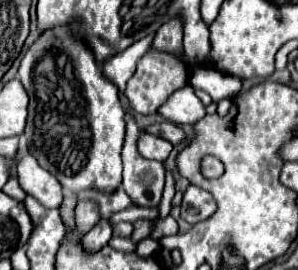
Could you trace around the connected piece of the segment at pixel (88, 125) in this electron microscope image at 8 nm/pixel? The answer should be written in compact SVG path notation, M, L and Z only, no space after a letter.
M58 26L50 32L44 32L22 58L18 76L30 98L24 136L28 140L28 152L38 160L38 164L52 176L56 176L62 188L68 192L78 194L86 188L100 190L106 194L116 192L122 180L120 152L126 134L124 110L122 104L118 104L116 86L110 80L102 78L100 64L94 60L86 44L74 34L70 34L68 26Z

